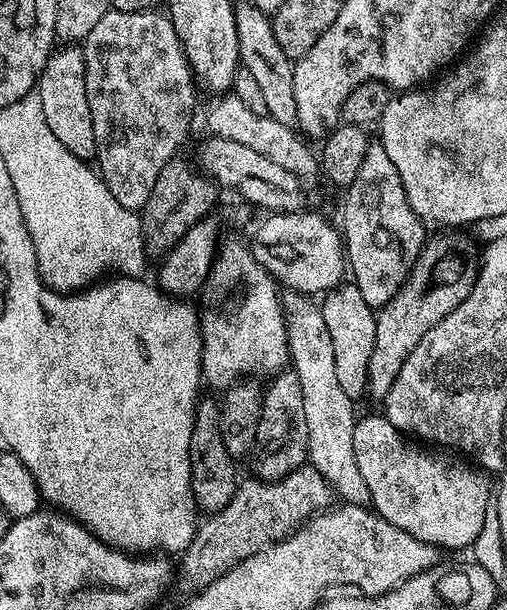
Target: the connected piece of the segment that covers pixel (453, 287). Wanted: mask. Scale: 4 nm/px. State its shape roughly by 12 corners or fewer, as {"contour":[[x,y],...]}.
{"contour":[[426,241],[378,309],[368,397],[386,401],[405,358],[473,290],[477,248]]}

